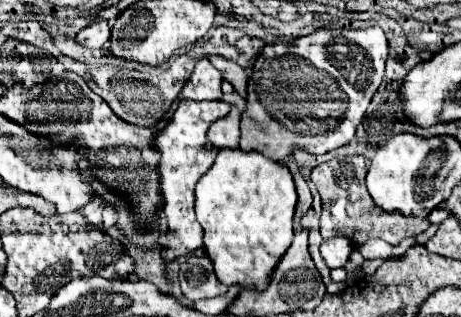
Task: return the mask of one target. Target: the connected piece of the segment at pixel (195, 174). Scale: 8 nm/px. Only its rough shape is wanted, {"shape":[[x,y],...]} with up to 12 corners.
{"shape":[[181,99],[153,137],[165,261],[203,245],[195,183],[217,147],[205,133],[225,101]]}

